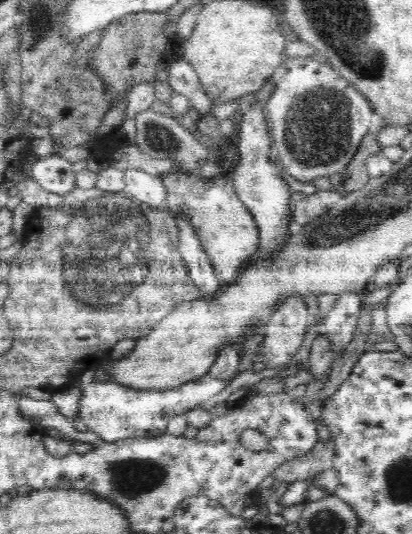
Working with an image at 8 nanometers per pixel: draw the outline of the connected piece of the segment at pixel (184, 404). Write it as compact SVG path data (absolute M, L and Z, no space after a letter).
M89 369L79 377L77 385L82 389L83 396L77 417L81 417L88 430L95 432L105 442L164 434L170 417L202 407L230 384L229 380L217 379L206 374L166 392L137 392L118 389L118 386L112 385L107 379L100 383L93 378L95 372Z

